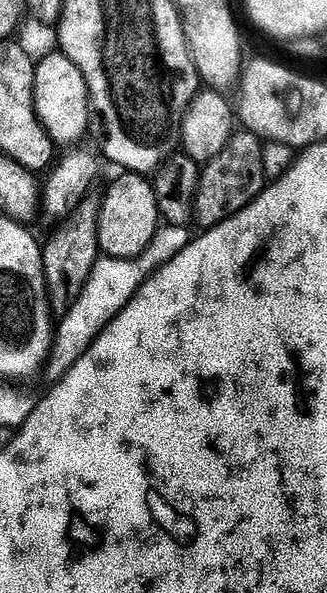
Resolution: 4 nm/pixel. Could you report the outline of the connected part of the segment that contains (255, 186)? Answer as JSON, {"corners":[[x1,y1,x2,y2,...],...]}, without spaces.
{"corners":[[250,132,239,133,232,133,223,151,202,167,193,212,196,221,201,224,200,227,219,226,225,220,237,216,237,212,260,198,269,185,263,163,264,139]]}

